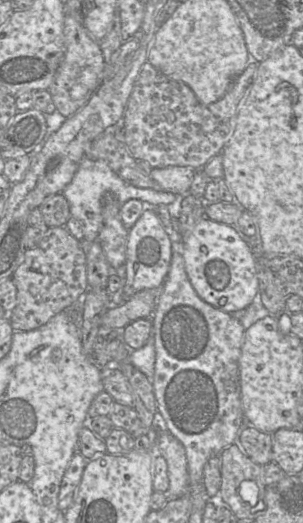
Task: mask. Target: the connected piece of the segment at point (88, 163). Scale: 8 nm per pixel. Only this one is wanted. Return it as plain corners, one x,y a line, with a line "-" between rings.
83,157
72,181
65,187
62,194
69,203
71,217
82,223
85,243
92,243
98,239
103,224
102,201
106,193
112,193
120,206
130,199
138,199
154,205
168,205
173,203
176,198
182,198
182,196
168,191
155,191
151,188
138,188
130,185
123,181
105,160

